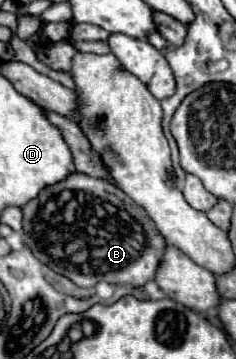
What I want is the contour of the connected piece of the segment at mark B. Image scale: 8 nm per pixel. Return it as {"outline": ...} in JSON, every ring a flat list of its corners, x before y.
{"outline":[[73,171,73,175,69,175,69,179,63,179,61,183,55,183,53,187,43,187,37,195,37,199,31,199,29,203,25,203,23,209,23,241,25,245,33,251,33,255,45,263,49,269,53,269,59,275,65,275,67,279,71,279,75,285,79,287,95,287,95,283,99,281,107,281,107,283,117,283,117,285,143,285,147,281,151,281,155,277,155,271,159,267,159,261,163,257,165,251,165,239,161,237,161,233,155,229,153,219,149,219,149,215,137,207,121,189,117,189,113,183,105,181,105,179,93,179,89,175,81,175,79,171]]}

